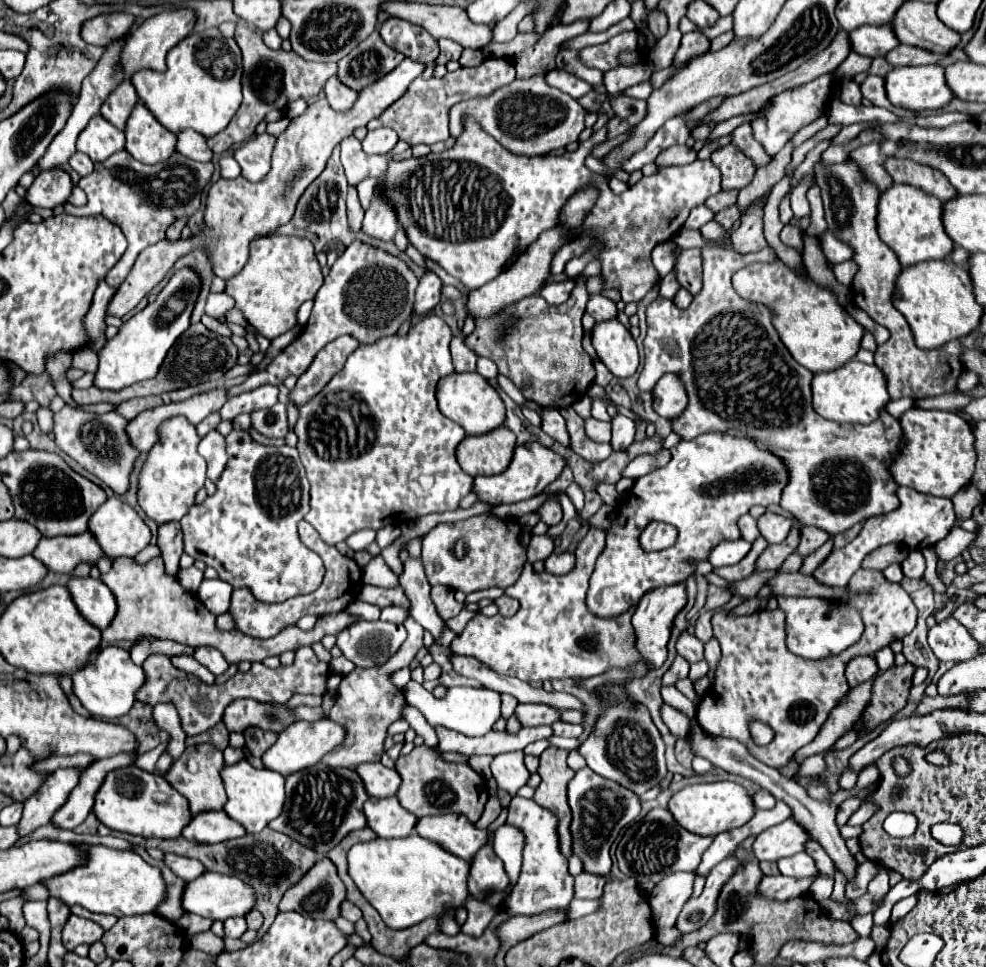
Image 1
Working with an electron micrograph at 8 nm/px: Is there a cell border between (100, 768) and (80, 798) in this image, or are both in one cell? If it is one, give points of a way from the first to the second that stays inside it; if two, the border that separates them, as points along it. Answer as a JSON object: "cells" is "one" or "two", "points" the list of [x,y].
{"cells":"one","points":[[87,782]]}

